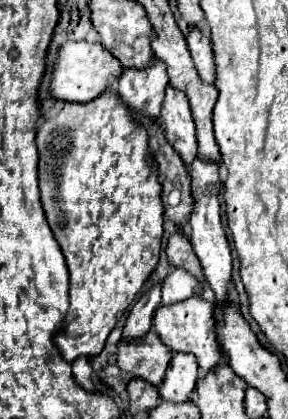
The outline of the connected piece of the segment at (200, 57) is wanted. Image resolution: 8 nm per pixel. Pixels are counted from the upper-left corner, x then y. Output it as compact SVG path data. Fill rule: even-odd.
M192 26L192 30L186 34L188 50L192 54L192 60L196 64L196 70L200 78L208 84L214 82L214 56L212 56L212 44L210 44L210 32L200 26Z

